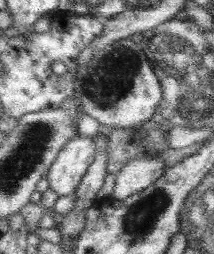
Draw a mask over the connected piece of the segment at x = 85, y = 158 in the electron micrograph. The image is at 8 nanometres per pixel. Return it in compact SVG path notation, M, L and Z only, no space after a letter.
M78 135L60 151L47 178L60 197L75 194L98 152L94 137Z

